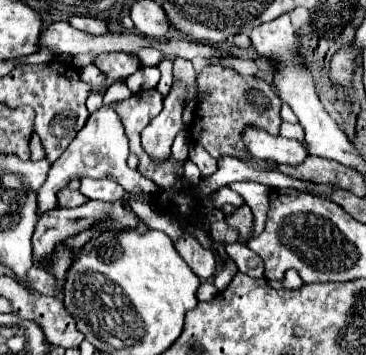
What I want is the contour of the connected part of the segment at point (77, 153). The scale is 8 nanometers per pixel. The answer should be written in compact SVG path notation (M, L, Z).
M111 102L109 106L101 106L99 110L95 110L89 116L89 120L85 122L85 126L79 130L75 140L69 144L67 152L51 166L49 176L47 176L45 184L41 186L41 192L37 192L39 214L43 214L51 208L57 208L57 192L61 188L65 188L69 180L79 178L79 176L109 178L109 180L115 180L117 184L121 184L125 188L125 192L147 194L145 198L149 198L149 194L157 192L157 186L151 180L145 180L145 176L141 176L137 170L131 170L125 162L129 156L129 140L125 136L125 126L121 122L121 116L115 110L115 104L117 102Z

